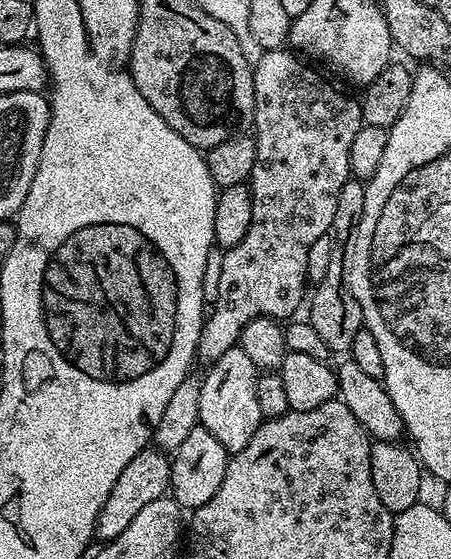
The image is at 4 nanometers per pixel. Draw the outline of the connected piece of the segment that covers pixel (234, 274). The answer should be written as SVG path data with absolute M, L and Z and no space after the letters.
M281 47L263 51L261 58L253 61L252 64L254 70L254 119L252 121L252 127L254 127L254 129L252 129L252 135L254 137L254 145L256 146L256 162L252 166L252 174L248 181L248 187L252 194L252 226L248 226L248 234L244 234L244 238L240 238L240 242L236 246L227 248L222 252L220 294L212 302L211 308L214 309L212 309L211 312L209 309L208 315L205 317L202 333L198 339L198 350L196 353L197 359L199 361L203 360L203 365L206 366L217 362L220 358L220 354L224 354L228 349L237 345L240 334L244 330L244 326L248 326L248 322L252 322L261 316L268 316L272 320L282 322L287 318L293 317L295 315L293 312L296 311L301 304L303 307L304 301L308 296L308 281L306 279L306 271L308 270L308 250L312 250L312 242L316 242L316 238L327 235L327 233L333 229L336 202L340 198L340 190L344 186L344 182L351 179L348 150L352 150L352 141L356 139L356 134L362 129L364 123L362 118L362 105L355 97L353 100L352 97L345 96L340 89L333 88L316 69L309 68L305 62L307 63L301 55L295 54L285 47Z

